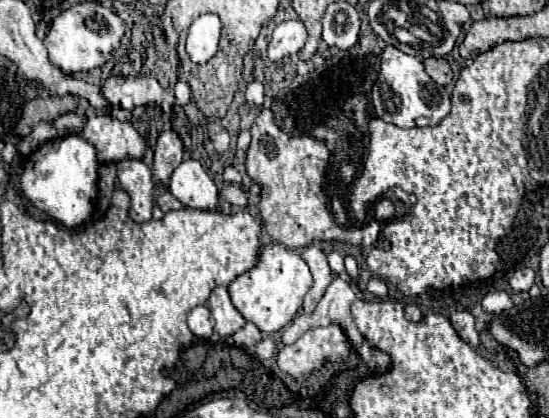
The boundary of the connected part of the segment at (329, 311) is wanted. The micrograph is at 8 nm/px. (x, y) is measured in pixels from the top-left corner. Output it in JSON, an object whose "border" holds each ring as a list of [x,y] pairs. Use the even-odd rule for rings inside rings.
{"border":[[[335,277],[331,281],[331,285],[327,287],[323,299],[317,303],[315,311],[301,313],[299,317],[293,319],[291,327],[285,327],[283,337],[281,337],[283,345],[295,343],[311,327],[327,327],[327,323],[339,323],[339,327],[343,327],[343,331],[347,331],[347,339],[351,339],[351,347],[355,351],[359,351],[359,343],[363,343],[363,335],[359,333],[359,329],[355,327],[355,323],[351,319],[349,307],[353,301],[355,301],[355,293],[349,287],[349,283]]]}

